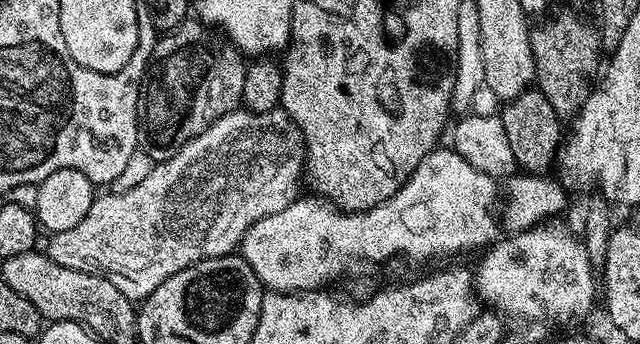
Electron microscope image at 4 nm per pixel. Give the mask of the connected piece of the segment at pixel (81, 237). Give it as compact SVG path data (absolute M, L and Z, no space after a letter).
M237 108L231 110L226 116L222 116L214 124L210 124L210 128L206 128L198 136L194 136L194 140L190 140L174 156L170 156L165 162L155 163L150 176L146 176L146 180L142 180L142 184L134 184L134 188L121 194L104 192L108 194L101 193L96 196L90 204L90 210L86 212L86 216L78 224L75 224L74 228L58 231L48 238L50 240L48 247L46 247L46 253L49 258L62 264L62 268L74 268L78 272L97 274L110 280L110 284L114 284L114 288L118 288L118 292L122 292L126 297L133 300L143 300L150 292L154 292L154 288L158 288L158 284L162 284L162 280L170 280L170 276L174 276L174 272L182 272L182 268L190 268L195 262L201 262L207 258L217 258L223 254L233 253L239 247L240 241L244 239L245 232L258 220L262 220L274 212L282 212L282 208L286 208L296 201L298 197L296 189L300 186L300 178L302 182L305 170L304 135L301 134L300 128L294 124L294 120L290 120L290 116L285 110L277 108L270 112L256 114L252 110Z

